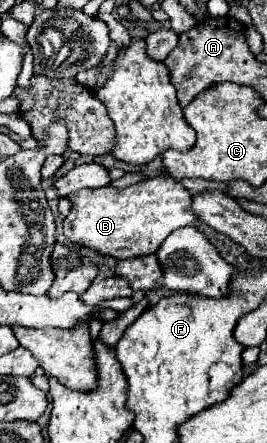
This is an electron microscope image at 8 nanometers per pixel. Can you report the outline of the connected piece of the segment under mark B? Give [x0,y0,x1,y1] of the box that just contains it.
[64,176,198,258]

